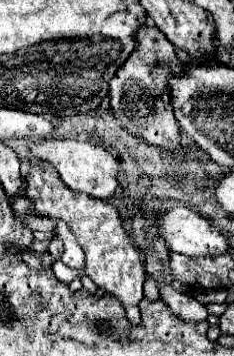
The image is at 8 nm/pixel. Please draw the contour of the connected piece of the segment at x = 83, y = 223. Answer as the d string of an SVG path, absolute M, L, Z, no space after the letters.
M37 165L31 169L27 177L27 199L31 201L37 215L45 215L51 219L61 219L69 225L69 229L75 233L77 243L81 245L85 253L85 275L105 293L115 295L123 307L125 315L131 325L139 325L141 313L139 313L139 301L143 299L143 281L145 281L145 269L141 255L133 243L133 239L125 233L119 213L113 205L101 199L91 199L89 195L67 191L67 187L61 183L57 171L49 165Z

